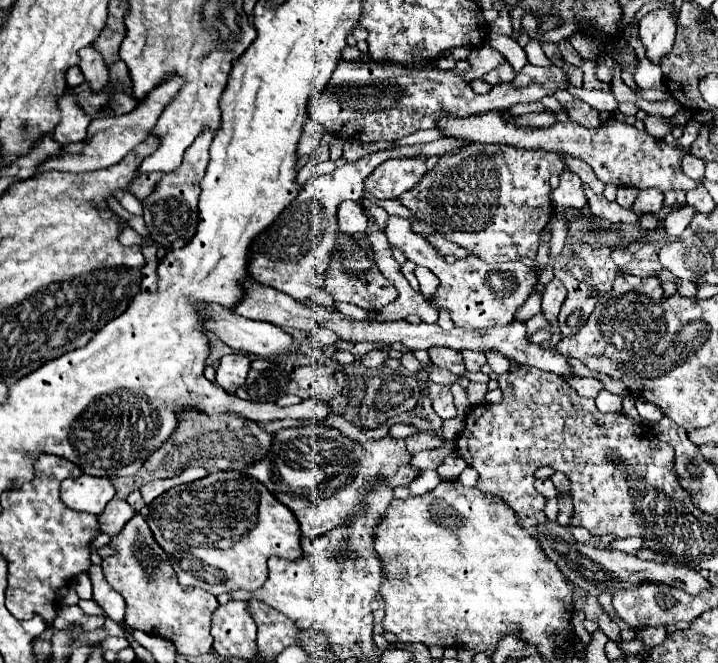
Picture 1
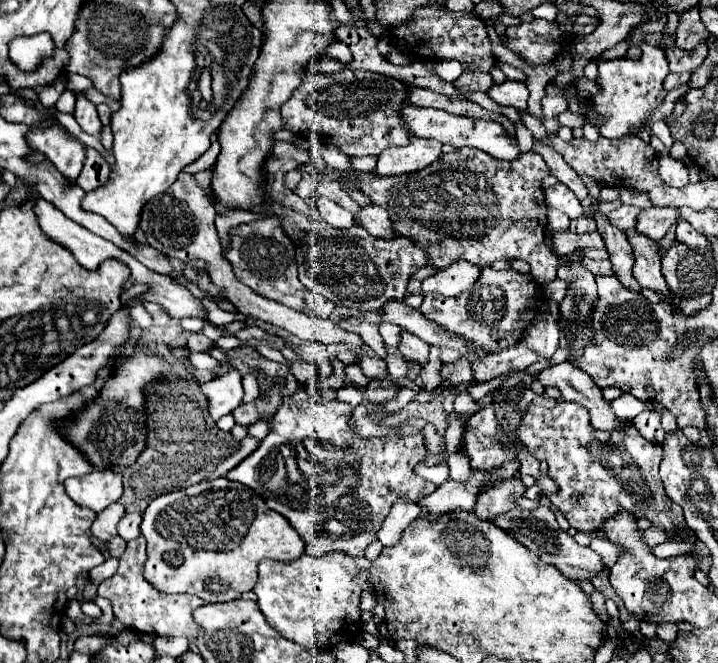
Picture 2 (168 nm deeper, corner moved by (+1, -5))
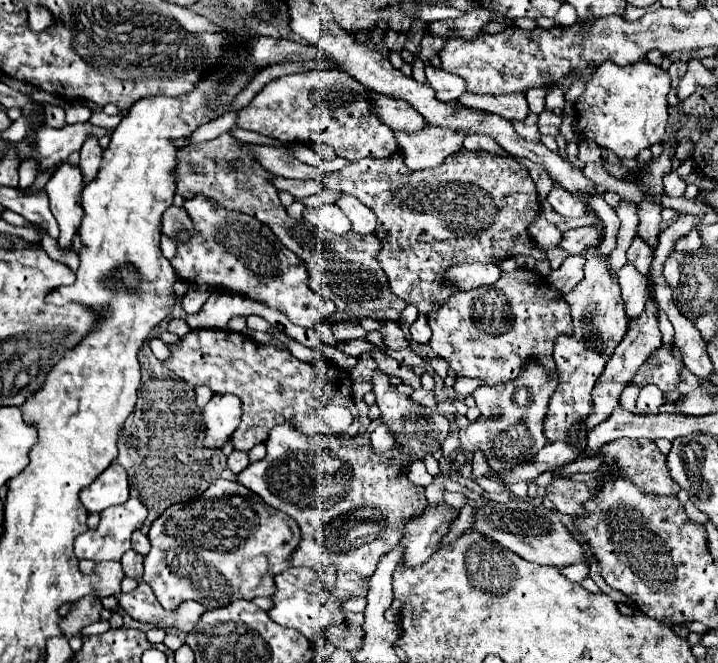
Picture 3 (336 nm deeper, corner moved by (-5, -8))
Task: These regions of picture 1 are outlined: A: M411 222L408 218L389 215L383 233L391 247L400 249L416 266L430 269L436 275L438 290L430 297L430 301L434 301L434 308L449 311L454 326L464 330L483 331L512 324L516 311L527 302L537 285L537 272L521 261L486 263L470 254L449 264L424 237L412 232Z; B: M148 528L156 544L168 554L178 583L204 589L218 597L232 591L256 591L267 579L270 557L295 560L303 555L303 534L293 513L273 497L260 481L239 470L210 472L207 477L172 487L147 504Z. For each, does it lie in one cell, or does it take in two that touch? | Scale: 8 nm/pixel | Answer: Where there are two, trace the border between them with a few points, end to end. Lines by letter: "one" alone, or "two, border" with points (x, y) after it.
A: one
B: one

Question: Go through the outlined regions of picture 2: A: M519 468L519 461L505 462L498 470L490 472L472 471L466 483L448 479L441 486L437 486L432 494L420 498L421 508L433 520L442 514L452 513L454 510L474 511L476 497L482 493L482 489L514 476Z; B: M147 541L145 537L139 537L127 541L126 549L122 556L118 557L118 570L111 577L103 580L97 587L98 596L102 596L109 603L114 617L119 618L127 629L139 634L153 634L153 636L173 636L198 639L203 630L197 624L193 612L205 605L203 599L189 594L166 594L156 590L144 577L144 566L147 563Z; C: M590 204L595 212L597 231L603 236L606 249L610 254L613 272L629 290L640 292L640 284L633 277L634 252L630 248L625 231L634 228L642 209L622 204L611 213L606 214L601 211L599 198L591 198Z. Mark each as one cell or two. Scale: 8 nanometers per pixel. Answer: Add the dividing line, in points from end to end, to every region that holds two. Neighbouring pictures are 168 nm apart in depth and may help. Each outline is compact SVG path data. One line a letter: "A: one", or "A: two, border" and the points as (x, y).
A: one
B: one
C: two, border (606, 214), (605, 216), (613, 224), (624, 231)

